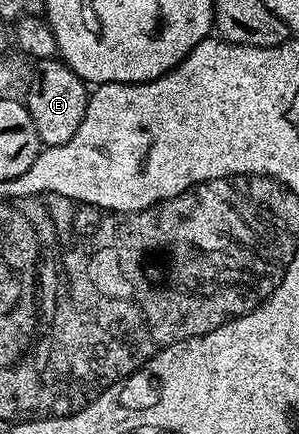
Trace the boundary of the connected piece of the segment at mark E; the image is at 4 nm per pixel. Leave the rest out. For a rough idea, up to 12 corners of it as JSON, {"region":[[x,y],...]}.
{"region":[[61,59],[34,62],[25,104],[44,146],[77,135],[88,86]]}

